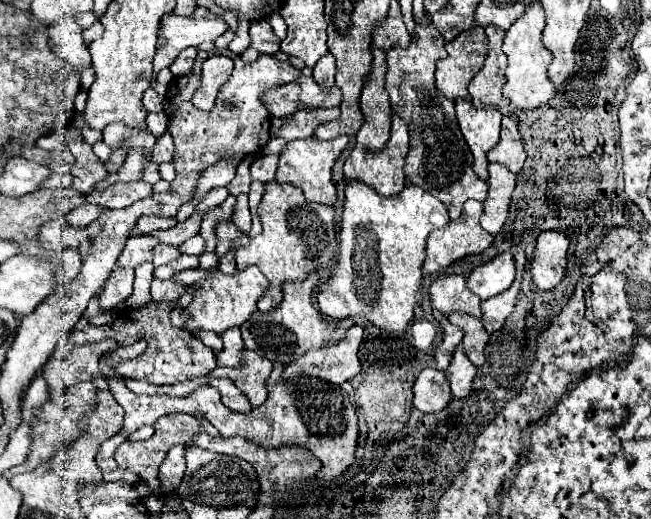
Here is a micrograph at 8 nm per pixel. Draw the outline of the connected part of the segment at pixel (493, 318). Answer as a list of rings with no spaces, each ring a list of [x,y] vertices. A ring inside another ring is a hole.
[[[520,250],[516,256],[516,278],[514,284],[502,292],[502,296],[494,296],[490,300],[482,302],[482,320],[484,320],[484,328],[488,332],[496,332],[500,328],[504,328],[506,318],[512,314],[518,294],[520,294],[520,284],[522,284],[522,274],[524,274],[524,266],[526,266],[526,254]]]

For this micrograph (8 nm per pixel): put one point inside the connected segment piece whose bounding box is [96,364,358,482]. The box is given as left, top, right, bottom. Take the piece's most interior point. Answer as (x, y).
(330, 432)

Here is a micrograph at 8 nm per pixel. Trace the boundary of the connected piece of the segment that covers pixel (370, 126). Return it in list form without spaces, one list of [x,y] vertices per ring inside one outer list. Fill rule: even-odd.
[[[372,46],[374,66],[368,76],[368,82],[360,96],[360,110],[364,114],[364,126],[360,128],[356,140],[368,152],[380,152],[386,148],[390,140],[390,122],[392,122],[392,108],[388,100],[388,92],[384,88],[384,76],[388,70],[386,52]]]

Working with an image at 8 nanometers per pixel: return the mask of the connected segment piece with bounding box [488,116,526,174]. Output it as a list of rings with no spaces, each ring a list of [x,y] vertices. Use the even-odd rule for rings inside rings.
[[[510,116],[502,118],[502,130],[500,130],[500,142],[494,146],[492,152],[488,152],[488,160],[490,162],[500,162],[506,168],[510,168],[514,174],[520,174],[524,162],[526,162],[526,150],[524,150],[524,142],[522,138],[518,138],[518,126],[512,118],[510,124]]]

